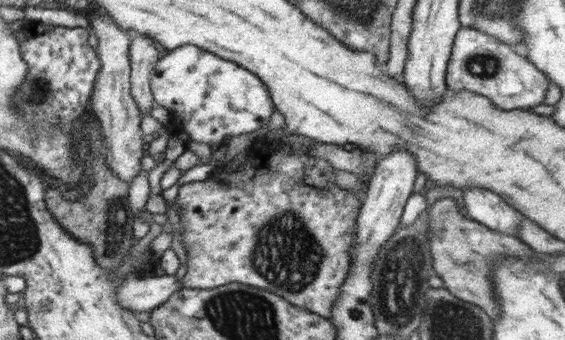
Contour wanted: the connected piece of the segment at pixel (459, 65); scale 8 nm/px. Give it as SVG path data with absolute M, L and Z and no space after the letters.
M461 28L455 35L445 82L449 91L473 91L487 97L504 111L526 109L540 105L549 88L549 79L532 61L507 43L472 28Z

